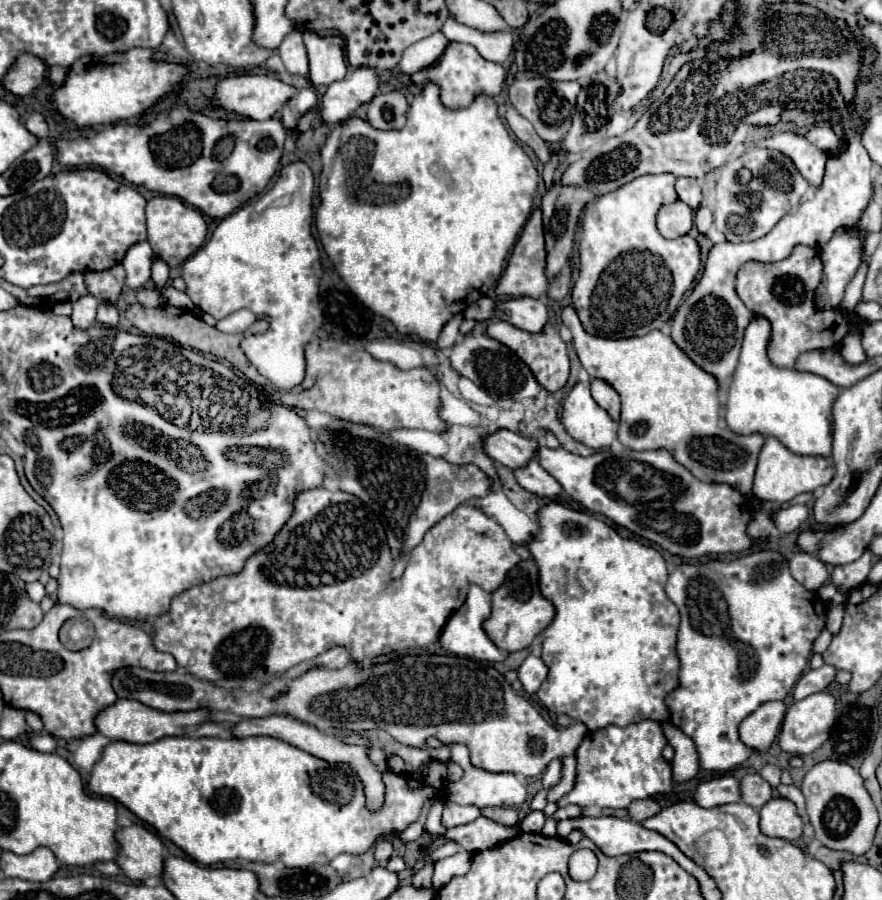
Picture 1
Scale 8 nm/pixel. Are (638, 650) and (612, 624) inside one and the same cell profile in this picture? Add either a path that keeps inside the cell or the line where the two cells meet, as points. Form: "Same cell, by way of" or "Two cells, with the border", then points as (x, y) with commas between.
Same cell, by way of (630, 634)

